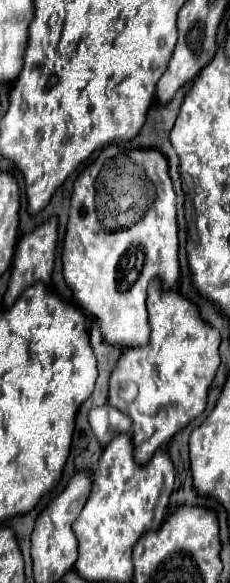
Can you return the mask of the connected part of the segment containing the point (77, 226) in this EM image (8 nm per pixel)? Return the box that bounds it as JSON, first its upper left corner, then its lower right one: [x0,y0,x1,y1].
[63,145,179,347]

